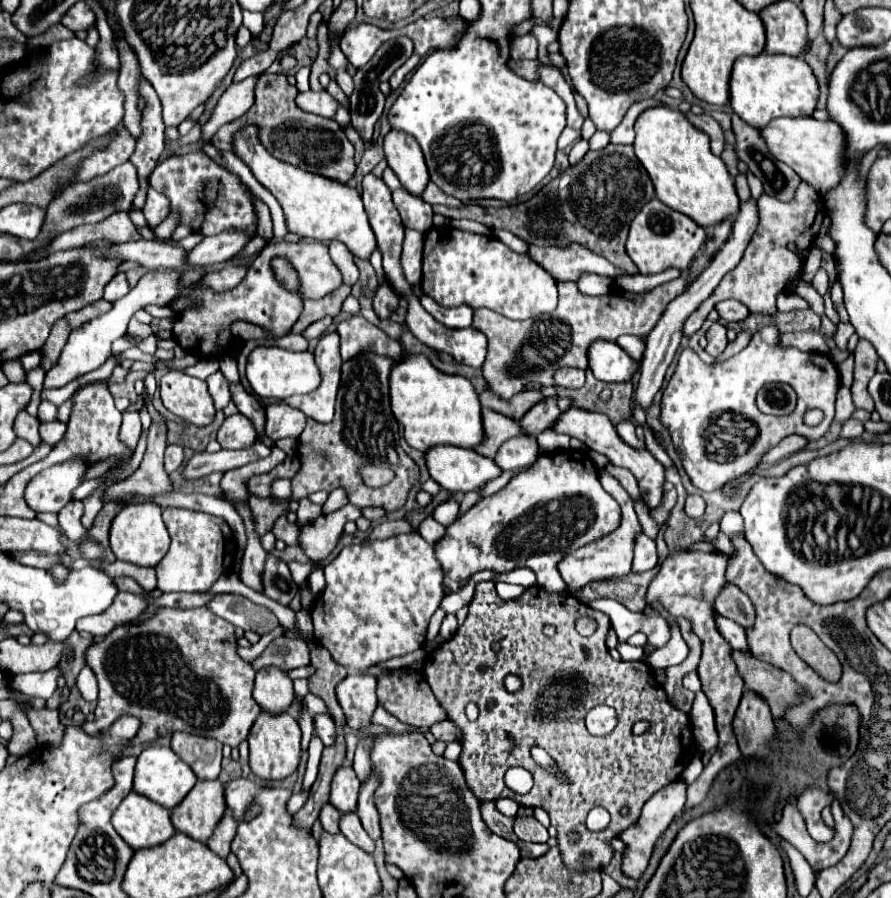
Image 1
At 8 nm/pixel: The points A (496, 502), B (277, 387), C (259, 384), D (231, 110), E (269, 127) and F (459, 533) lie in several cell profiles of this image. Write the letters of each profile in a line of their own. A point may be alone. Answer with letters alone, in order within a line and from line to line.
A F
B C
D
E

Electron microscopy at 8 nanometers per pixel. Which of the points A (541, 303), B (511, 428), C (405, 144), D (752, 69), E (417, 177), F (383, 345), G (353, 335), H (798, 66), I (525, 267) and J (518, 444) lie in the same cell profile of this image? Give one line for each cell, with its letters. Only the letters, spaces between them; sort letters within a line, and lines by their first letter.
A I
B
C E
D H
F G
J

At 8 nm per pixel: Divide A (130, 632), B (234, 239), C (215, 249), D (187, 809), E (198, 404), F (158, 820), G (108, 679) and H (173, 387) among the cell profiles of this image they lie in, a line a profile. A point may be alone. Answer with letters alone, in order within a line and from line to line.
A G
B C
D
E H
F

